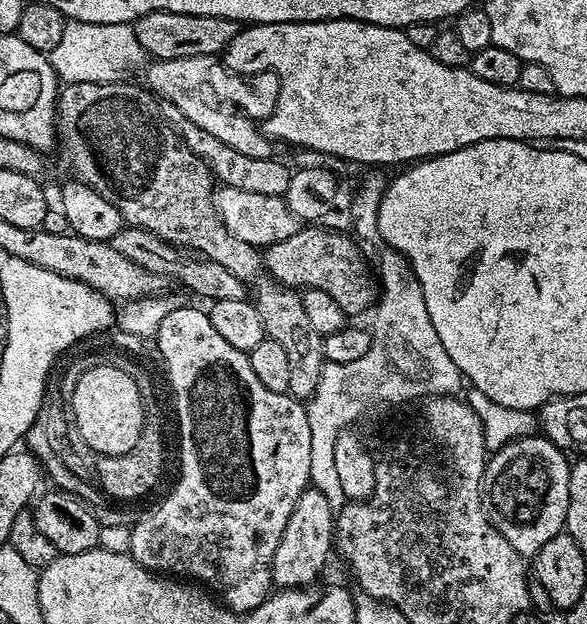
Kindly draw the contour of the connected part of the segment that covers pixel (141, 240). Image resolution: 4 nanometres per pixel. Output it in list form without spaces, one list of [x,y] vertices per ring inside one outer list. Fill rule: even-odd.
[[[125,226],[120,229],[117,236],[111,237],[110,242],[114,246],[114,250],[118,250],[118,254],[130,258],[130,262],[134,262],[148,272],[153,272],[165,278],[173,276],[178,283],[185,284],[190,291],[205,296],[208,302],[218,300],[238,302],[239,300],[249,299],[250,289],[248,285],[238,278],[234,278],[234,274],[230,274],[230,270],[226,270],[226,266],[218,266],[218,262],[213,260],[193,258],[181,251],[177,245],[168,244],[162,238],[158,238],[153,232]],[[191,258],[196,260],[191,260]]]

